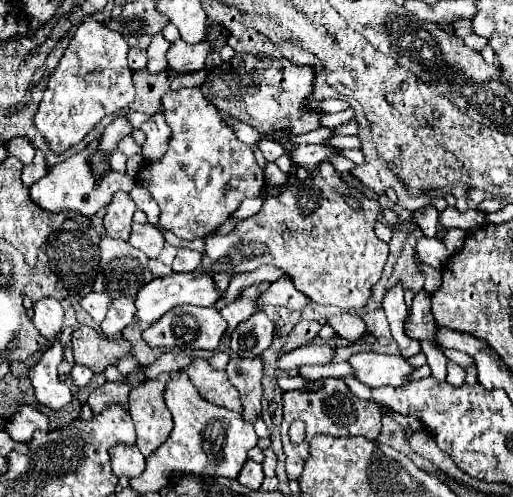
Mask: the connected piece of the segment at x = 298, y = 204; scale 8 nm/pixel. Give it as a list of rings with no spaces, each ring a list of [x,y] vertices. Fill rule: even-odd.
[[[324,160],[320,166],[308,170],[306,180],[292,182],[284,192],[268,196],[258,214],[240,220],[234,230],[226,236],[206,236],[206,258],[198,266],[204,272],[252,272],[262,264],[272,264],[280,268],[288,278],[292,278],[296,290],[308,296],[310,302],[330,304],[342,310],[366,308],[372,298],[372,288],[380,282],[382,270],[388,258],[388,244],[374,234],[374,224],[380,214],[378,200],[364,196],[358,188],[348,186],[340,172]],[[346,198],[354,198],[360,208],[352,208]]]

